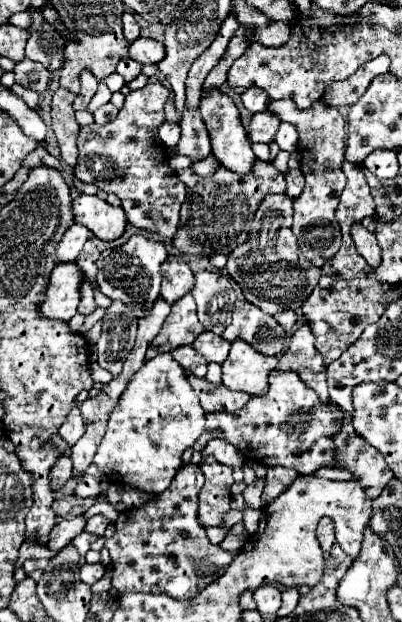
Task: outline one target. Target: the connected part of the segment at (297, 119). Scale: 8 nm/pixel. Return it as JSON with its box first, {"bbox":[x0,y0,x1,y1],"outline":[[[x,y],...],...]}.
{"bbox":[269,100,345,266],"outline":[[[271,100],[269,110],[273,110],[281,122],[291,122],[299,130],[299,154],[301,172],[305,174],[305,190],[295,202],[293,214],[293,234],[297,236],[303,256],[313,262],[313,266],[323,266],[331,256],[337,254],[341,244],[341,230],[335,220],[335,208],[345,188],[345,174],[341,170],[345,154],[345,120],[337,108],[323,102],[315,102],[307,110],[297,110],[293,100]]]}

